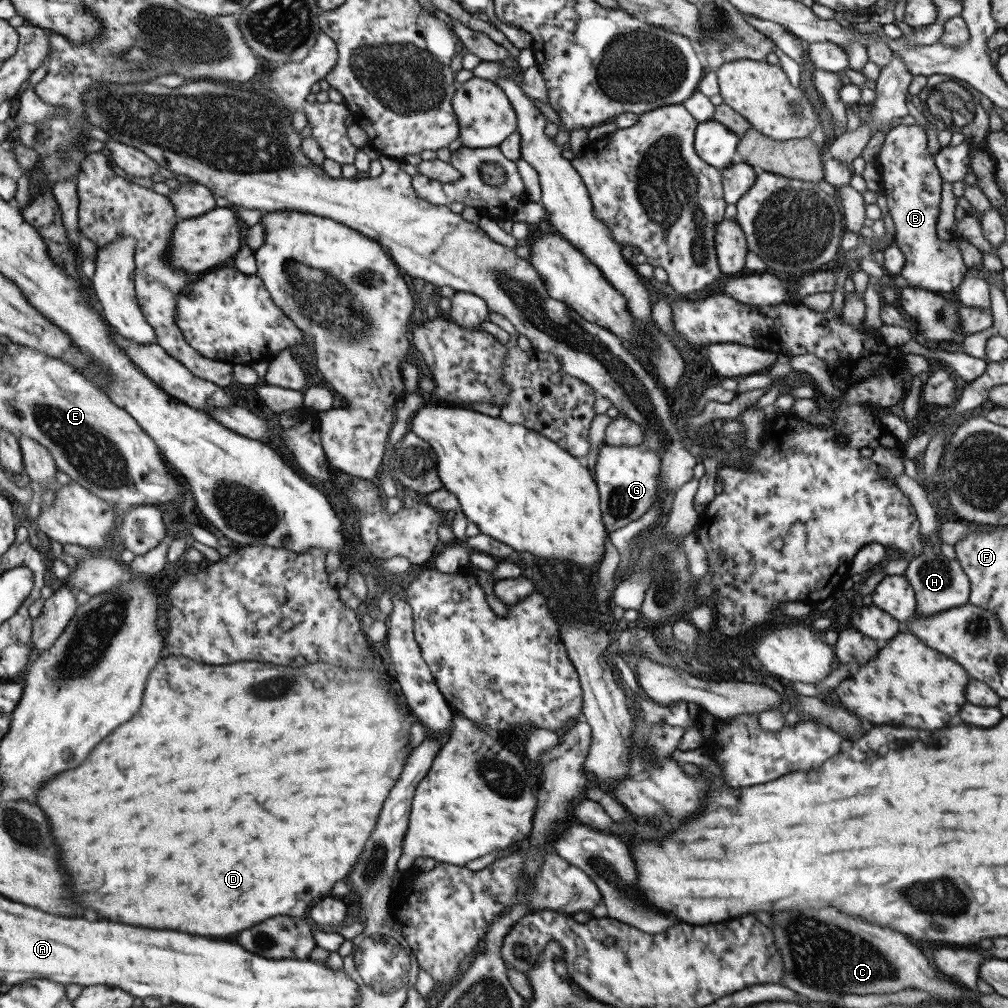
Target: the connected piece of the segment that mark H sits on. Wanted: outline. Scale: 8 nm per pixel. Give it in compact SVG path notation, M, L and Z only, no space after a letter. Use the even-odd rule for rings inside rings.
M924 552L922 556L916 556L908 562L903 576L914 590L917 600L915 615L930 617L969 602L970 582L957 559L950 560L936 552Z

